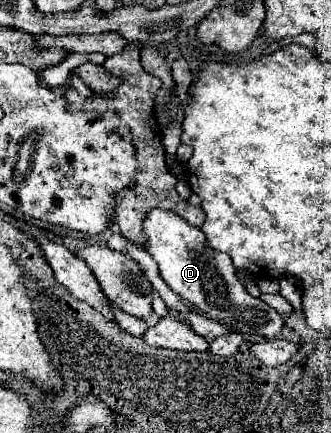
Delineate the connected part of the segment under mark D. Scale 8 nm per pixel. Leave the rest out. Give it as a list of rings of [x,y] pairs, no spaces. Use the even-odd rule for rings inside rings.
[[[155,207],[147,211],[147,219],[143,219],[143,235],[147,239],[145,249],[157,261],[161,277],[187,303],[197,305],[211,319],[227,323],[233,331],[249,339],[271,339],[281,331],[281,315],[267,303],[251,297],[245,291],[245,287],[237,279],[229,255],[211,249],[207,237],[199,227],[191,227],[183,217]]]

